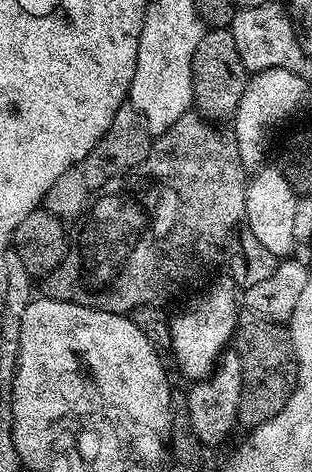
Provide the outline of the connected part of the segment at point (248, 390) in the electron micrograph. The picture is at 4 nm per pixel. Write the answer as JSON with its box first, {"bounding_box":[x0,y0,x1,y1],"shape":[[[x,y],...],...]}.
{"bounding_box":[234,311,296,427],"shape":[[[247,311],[241,312],[236,322],[240,325],[240,335],[234,339],[234,351],[242,363],[242,395],[236,420],[241,426],[255,427],[274,419],[274,415],[278,415],[278,411],[286,407],[290,395],[295,391],[296,353],[292,350],[292,336],[281,322],[262,319],[262,315],[254,315]]]}

